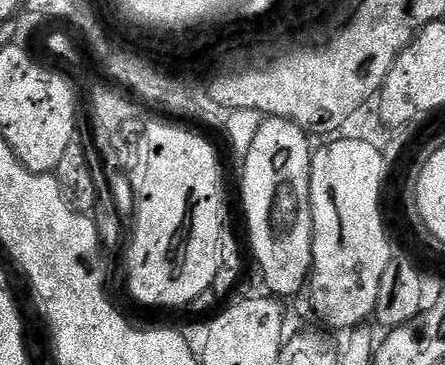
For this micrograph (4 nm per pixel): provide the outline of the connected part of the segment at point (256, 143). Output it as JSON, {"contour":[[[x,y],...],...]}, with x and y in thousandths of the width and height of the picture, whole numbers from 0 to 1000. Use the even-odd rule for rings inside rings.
{"contour":[[[598,321],[573,367],[573,384],[566,386],[562,411],[546,425],[546,441],[551,441],[551,458],[542,466],[542,553],[551,562],[551,608],[560,616],[555,674],[557,682],[560,674],[569,682],[569,707],[578,715],[580,734],[587,737],[587,762],[596,770],[598,789],[604,792],[598,797],[625,819],[649,822],[690,781],[703,734],[703,595],[699,592],[699,493],[694,490],[703,425],[694,411],[694,367],[643,323]]]}

